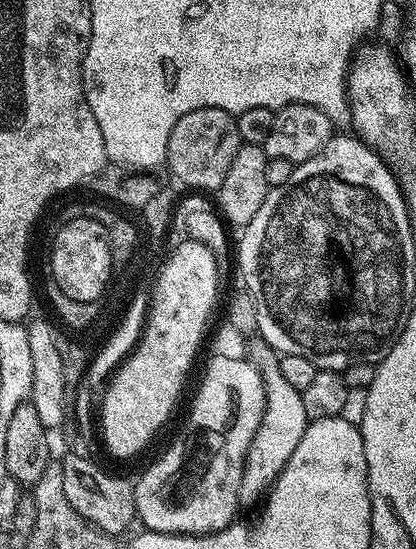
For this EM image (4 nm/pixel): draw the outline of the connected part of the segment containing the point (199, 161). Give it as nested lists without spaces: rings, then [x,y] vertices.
[[[196,109],[192,113],[184,113],[180,121],[176,121],[176,129],[172,129],[172,137],[168,137],[165,166],[179,179],[177,182],[183,188],[195,187],[198,191],[217,192],[220,185],[224,185],[224,177],[228,174],[228,165],[232,165],[232,157],[236,157],[240,140],[238,138],[238,120],[231,112],[224,109]]]

